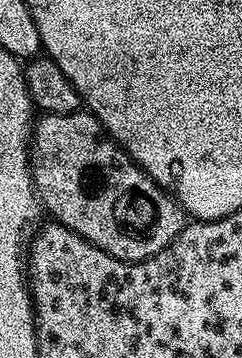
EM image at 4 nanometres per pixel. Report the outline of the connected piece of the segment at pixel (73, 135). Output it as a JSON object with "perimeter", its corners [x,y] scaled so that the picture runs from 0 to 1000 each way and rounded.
{"perimeter":[[[364,307],[293,318],[182,316],[128,358],[128,466],[136,534],[174,584],[198,601],[207,592],[231,623],[277,631],[360,676],[409,687],[409,698],[496,726],[562,732],[657,709],[657,698],[690,690],[769,631],[764,584],[459,388],[434,355]]]}

